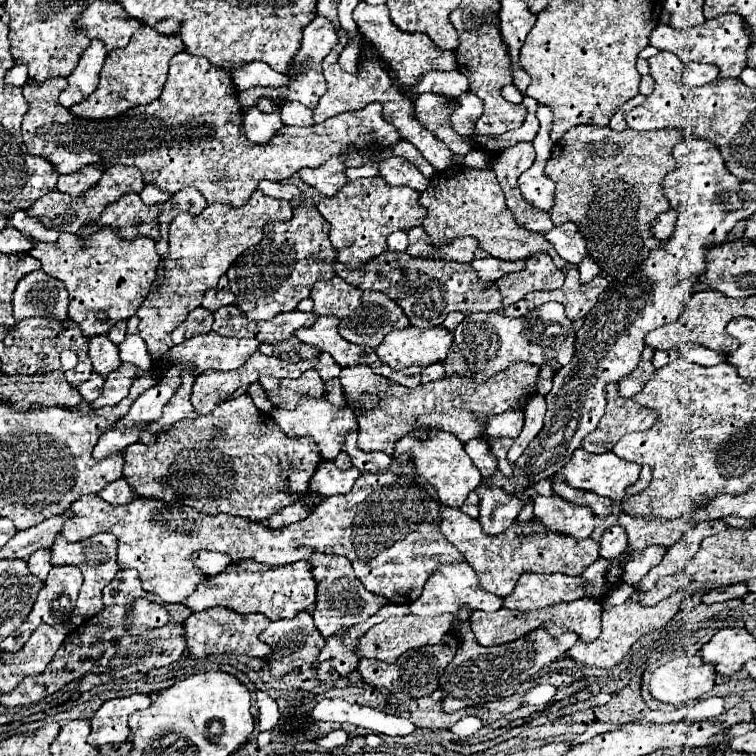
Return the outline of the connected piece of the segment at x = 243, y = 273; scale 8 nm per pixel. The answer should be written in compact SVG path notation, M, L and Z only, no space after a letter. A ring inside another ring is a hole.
M307 198L293 210L289 222L265 226L263 240L245 250L227 270L229 290L237 296L237 306L247 320L269 320L283 312L293 312L297 304L309 296L311 286L319 280L331 280L337 250L329 242L329 224Z

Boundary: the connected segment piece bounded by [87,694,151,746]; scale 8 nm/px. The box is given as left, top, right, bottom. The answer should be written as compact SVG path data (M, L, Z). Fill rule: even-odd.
M131 694L125 698L107 700L91 718L91 734L87 738L93 746L103 744L121 744L129 736L127 720L133 712L149 708L151 698L147 694Z

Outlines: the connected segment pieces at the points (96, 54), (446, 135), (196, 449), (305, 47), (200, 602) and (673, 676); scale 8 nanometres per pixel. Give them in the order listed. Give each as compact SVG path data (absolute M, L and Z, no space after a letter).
M93 40L91 46L87 48L87 52L83 54L83 58L79 60L77 68L73 70L73 74L67 78L69 88L65 92L61 92L59 102L65 108L71 108L73 104L83 102L97 90L97 78L99 78L101 66L105 62L105 56L107 56L107 52L103 50L103 44L99 40Z
M419 94L415 102L417 120L431 130L439 140L443 140L453 154L467 154L475 148L473 138L459 136L451 128L451 114L455 110L455 100L443 94Z
M247 394L219 404L207 416L177 422L177 426L173 426L169 434L161 434L161 438L157 438L153 446L145 446L141 442L131 444L123 456L123 476L131 482L133 494L137 498L155 498L165 502L177 500L209 516L225 512L253 522L267 520L285 506L297 502L297 498L307 492L309 480L323 460L321 452L317 450L317 442L309 438L289 438L273 422L273 418L269 418L269 414L255 408L253 400Z
M317 16L311 24L307 24L303 28L303 40L301 40L301 50L295 54L295 60L293 60L293 70L289 70L289 82L283 86L283 88L249 88L249 90L243 90L237 94L237 100L241 102L241 108L247 110L251 106L255 106L261 98L269 98L273 100L279 108L285 104L285 102L301 102L305 106L309 106L311 110L317 106L321 94L325 94L327 90L327 82L321 74L321 62L323 58L333 50L333 46L337 44L337 32L333 28L333 24L323 18L323 16Z
M239 560L227 566L221 574L203 578L195 592L185 598L185 606L193 612L205 610L209 606L225 606L235 612L261 612L269 620L283 620L295 618L299 612L307 610L307 606L315 604L317 584L311 574L309 562L293 562L287 566L263 568L259 562L253 560Z
M677 656L659 666L651 676L651 696L665 704L683 704L699 700L715 686L715 670L701 656Z

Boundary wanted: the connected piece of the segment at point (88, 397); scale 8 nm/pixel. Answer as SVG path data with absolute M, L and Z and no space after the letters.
M93 372L91 378L79 386L79 392L81 392L83 400L85 400L87 404L93 404L93 402L99 398L99 394L101 394L103 384L105 384L105 378L101 378L97 372Z

